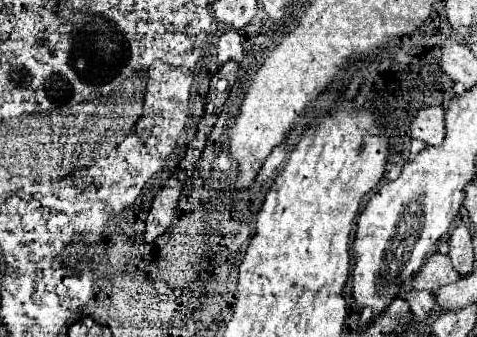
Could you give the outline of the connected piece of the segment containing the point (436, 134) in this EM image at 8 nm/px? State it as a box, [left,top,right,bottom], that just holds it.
[412,107,446,146]

